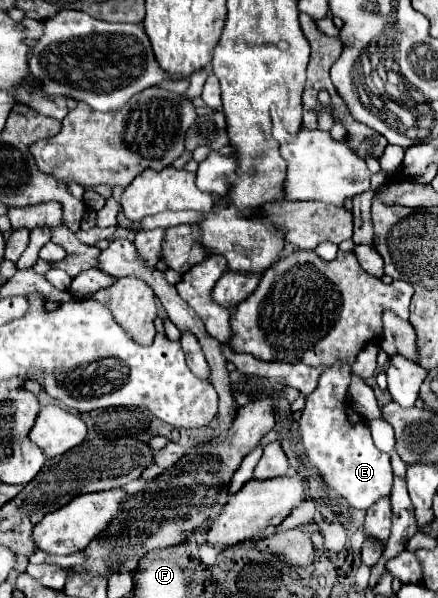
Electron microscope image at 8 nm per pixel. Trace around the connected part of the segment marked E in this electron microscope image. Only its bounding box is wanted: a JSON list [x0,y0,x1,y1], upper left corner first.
[299,364,393,510]

